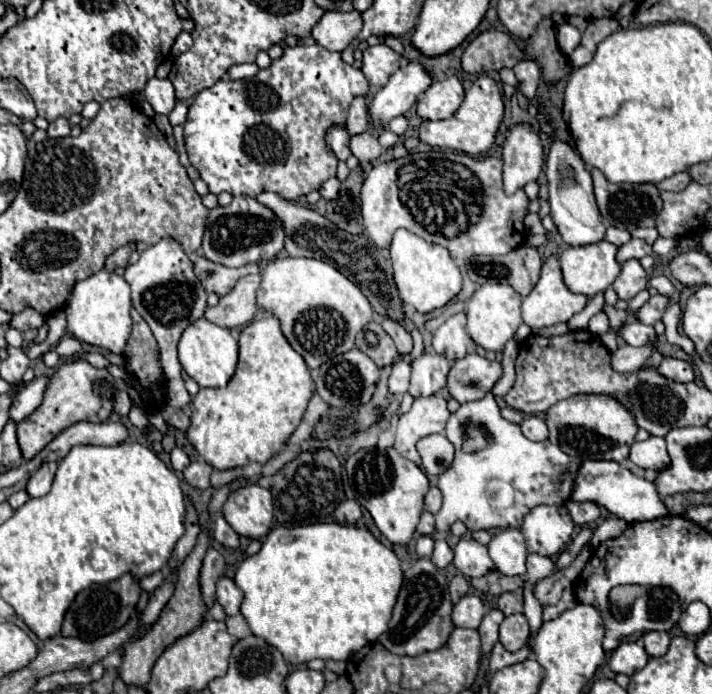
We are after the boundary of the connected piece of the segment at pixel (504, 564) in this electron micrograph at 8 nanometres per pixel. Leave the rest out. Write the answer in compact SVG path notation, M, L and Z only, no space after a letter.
M507 528L493 536L489 542L489 556L497 570L505 576L527 576L527 542L521 530Z

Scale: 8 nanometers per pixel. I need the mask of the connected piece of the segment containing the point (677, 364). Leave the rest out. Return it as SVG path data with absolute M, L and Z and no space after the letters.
M665 356L657 370L659 370L663 376L667 376L667 378L671 378L671 380L677 380L677 382L693 382L693 380L695 380L695 374L693 374L691 364L685 362L685 360L679 360L679 358L669 358L669 356Z

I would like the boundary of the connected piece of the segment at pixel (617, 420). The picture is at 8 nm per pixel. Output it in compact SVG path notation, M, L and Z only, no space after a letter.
M583 394L561 400L551 406L545 414L545 422L549 428L549 440L559 446L565 454L577 456L581 460L615 460L621 462L629 456L629 446L637 434L637 424L633 416L613 398Z

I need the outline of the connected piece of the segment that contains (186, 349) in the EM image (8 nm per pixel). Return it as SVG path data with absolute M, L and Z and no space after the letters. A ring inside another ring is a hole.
M199 318L197 322L189 324L179 340L179 360L185 372L201 386L211 386L211 388L221 388L225 386L231 376L235 374L237 368L237 358L239 358L239 346L237 340L231 336L227 328L221 328L217 324L211 324L205 318Z

